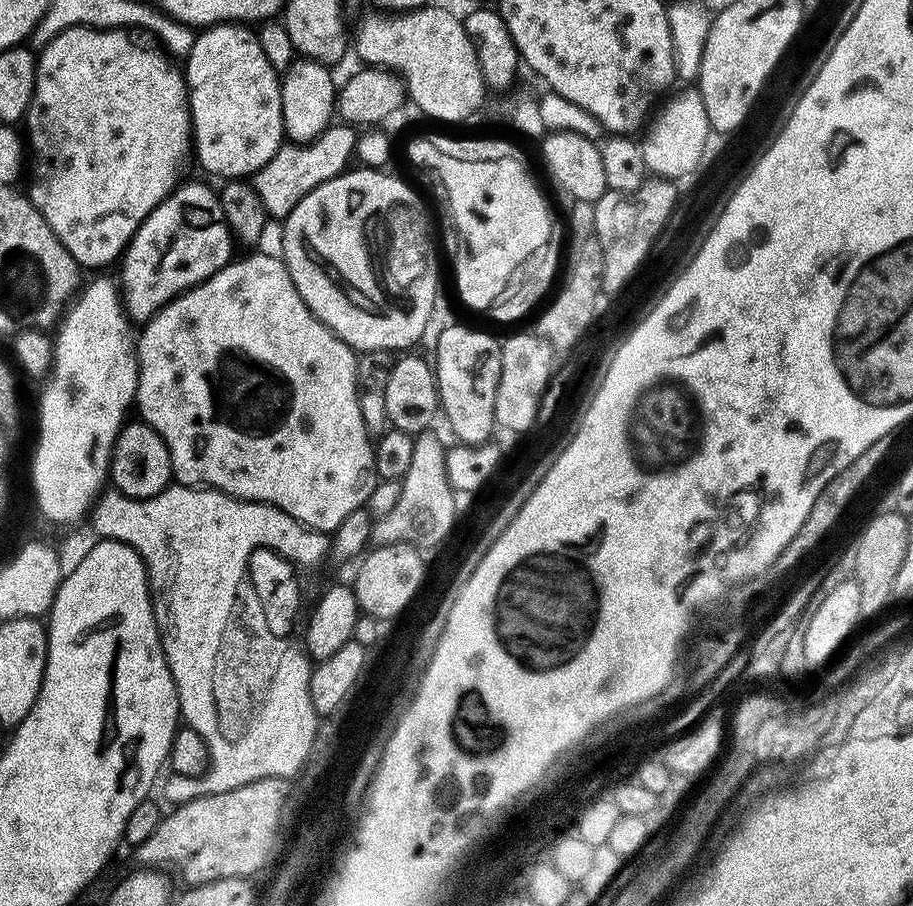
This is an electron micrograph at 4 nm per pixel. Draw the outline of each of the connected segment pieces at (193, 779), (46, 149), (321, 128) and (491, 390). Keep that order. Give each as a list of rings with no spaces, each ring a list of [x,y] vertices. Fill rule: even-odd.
[[[173,483],[162,494],[158,494],[154,498],[146,498],[145,500],[135,500],[126,494],[115,490],[105,490],[96,497],[96,503],[93,504],[90,513],[90,521],[92,520],[92,528],[97,533],[97,537],[106,540],[120,540],[124,544],[128,544],[142,558],[144,567],[148,569],[148,591],[152,594],[152,609],[156,615],[156,625],[158,626],[158,634],[162,642],[162,650],[166,662],[170,666],[170,674],[174,678],[174,686],[178,690],[178,702],[180,703],[180,719],[187,727],[192,728],[197,732],[206,743],[210,753],[210,763],[203,776],[178,776],[175,774],[169,775],[169,779],[164,784],[164,796],[169,800],[169,805],[179,806],[190,802],[199,796],[209,796],[210,794],[222,794],[231,788],[237,788],[248,783],[248,776],[256,776],[256,772],[264,772],[264,764],[268,764],[268,760],[244,760],[244,764],[236,764],[236,760],[232,760],[232,748],[224,748],[224,760],[228,760],[228,764],[224,764],[224,760],[220,760],[220,735],[225,733],[222,723],[219,720],[218,710],[214,700],[214,684],[211,679],[214,678],[215,655],[218,654],[218,642],[221,641],[223,623],[226,622],[226,616],[230,611],[230,606],[233,605],[235,592],[242,585],[242,581],[246,576],[248,567],[248,559],[251,552],[259,548],[269,548],[278,555],[283,556],[297,569],[316,568],[324,559],[329,559],[330,556],[330,536],[329,533],[319,532],[313,528],[307,528],[302,522],[298,522],[294,518],[290,518],[290,514],[286,514],[281,508],[274,507],[273,504],[255,504],[252,500],[236,500],[232,496],[228,496],[225,492],[218,492],[214,488],[206,488],[203,486],[189,486],[186,484]]]
[[[71,28],[70,30],[62,30],[62,34],[58,34],[58,38],[54,38],[42,49],[39,49],[36,58],[36,77],[34,78],[34,94],[32,95],[32,104],[28,108],[28,115],[26,117],[26,125],[28,124],[28,136],[26,132],[26,148],[30,153],[30,172],[32,168],[32,177],[28,180],[28,188],[26,187],[26,195],[32,204],[40,211],[42,218],[46,218],[46,222],[50,226],[50,230],[54,230],[54,234],[62,242],[62,246],[66,246],[66,250],[76,259],[77,264],[81,269],[88,270],[88,268],[100,268],[96,270],[104,270],[107,264],[115,265],[117,261],[123,257],[125,248],[128,247],[130,241],[132,241],[132,235],[138,230],[138,226],[142,226],[142,222],[145,218],[166,199],[167,196],[171,196],[173,190],[181,183],[182,177],[180,177],[180,167],[183,166],[187,160],[190,160],[190,153],[194,148],[194,141],[192,138],[192,112],[188,109],[188,81],[185,73],[180,72],[175,68],[173,57],[165,54],[159,47],[156,48],[143,48],[140,44],[135,44],[131,40],[127,31],[118,28]]]
[[[297,58],[282,73],[280,81],[282,122],[284,135],[291,143],[309,144],[332,127],[338,112],[338,80],[332,77],[332,72],[333,69],[329,65]]]
[[[456,324],[453,328],[444,328],[436,340],[436,360],[434,371],[436,385],[440,395],[442,416],[448,419],[452,432],[459,443],[476,445],[485,443],[497,427],[495,420],[495,394],[498,392],[499,374],[502,370],[502,354],[500,353],[501,341],[492,337],[488,332],[479,332],[476,328],[463,328]]]

